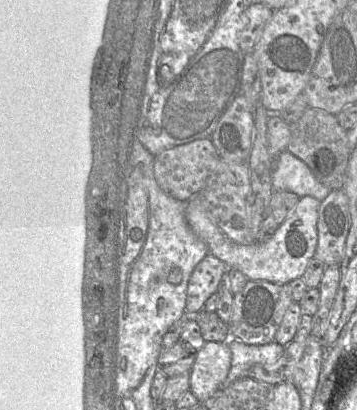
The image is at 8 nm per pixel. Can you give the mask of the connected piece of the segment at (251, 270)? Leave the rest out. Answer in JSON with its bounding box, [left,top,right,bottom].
[185,194,320,284]

